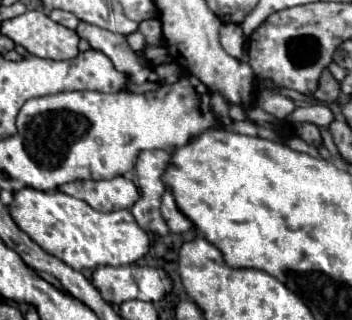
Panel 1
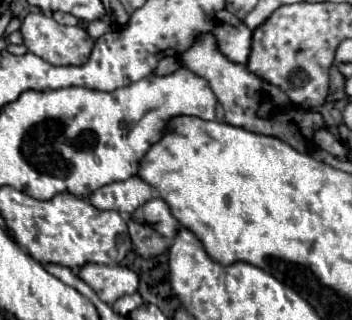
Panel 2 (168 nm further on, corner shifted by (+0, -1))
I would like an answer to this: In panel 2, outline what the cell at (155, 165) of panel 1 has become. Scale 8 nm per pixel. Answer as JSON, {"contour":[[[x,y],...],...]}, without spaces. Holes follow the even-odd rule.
{"contour":[[[133,221],[127,223],[129,225],[129,235],[135,247],[135,253],[141,255],[143,259],[151,259],[161,255],[163,251],[167,251],[167,243],[159,233],[153,233],[153,229],[149,229],[149,225],[137,225]]]}

